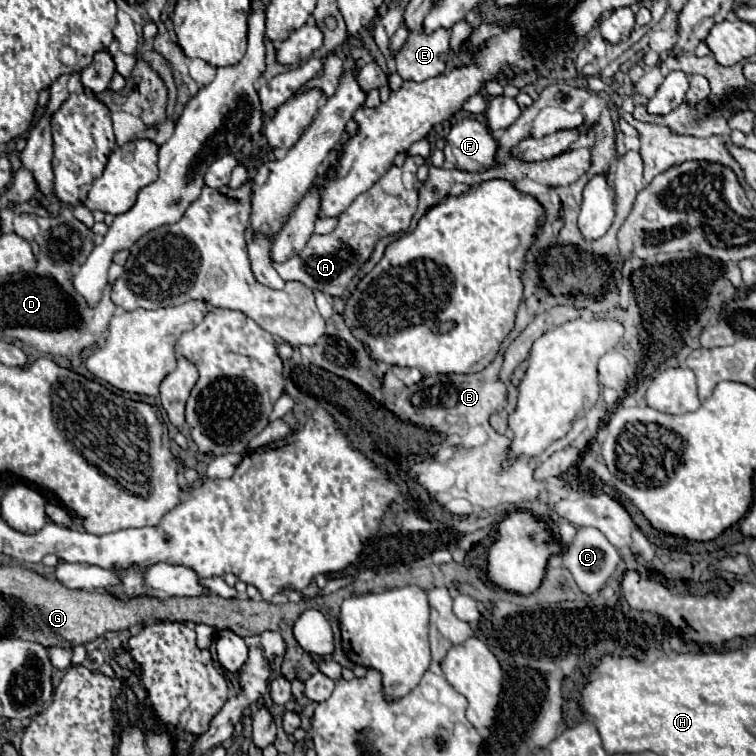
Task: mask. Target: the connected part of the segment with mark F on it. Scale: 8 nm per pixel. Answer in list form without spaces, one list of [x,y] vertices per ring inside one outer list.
[[[464,118],[452,126],[446,136],[444,154],[454,162],[458,170],[484,172],[496,166],[498,140],[492,136],[490,128],[472,118]]]

